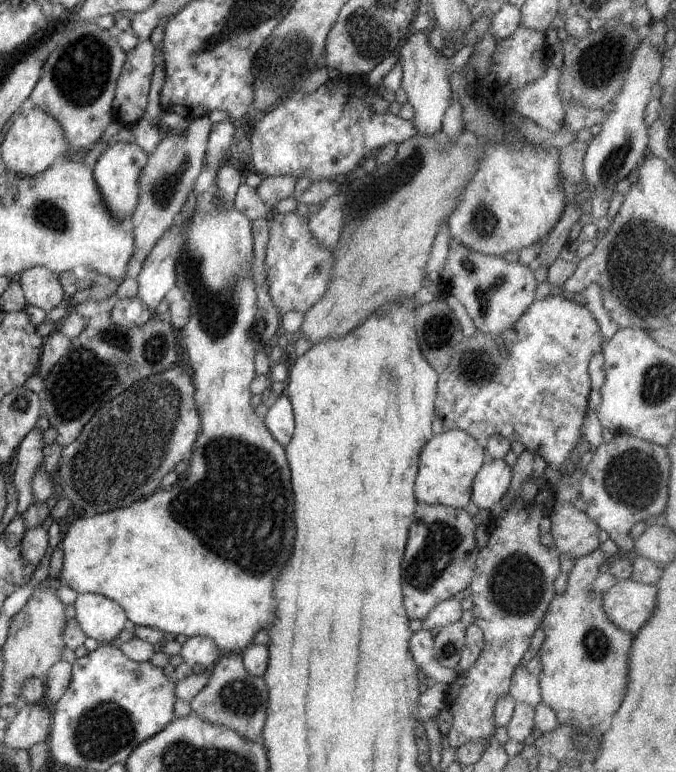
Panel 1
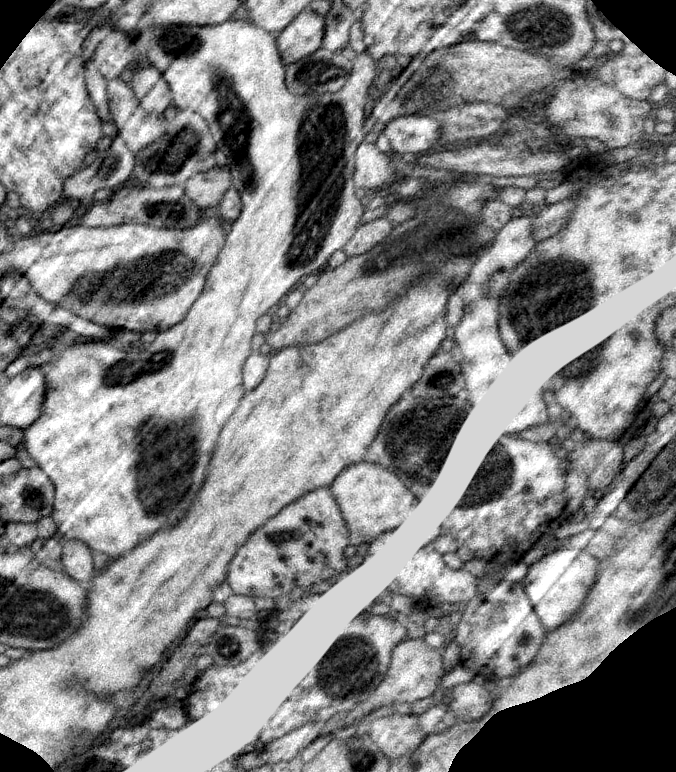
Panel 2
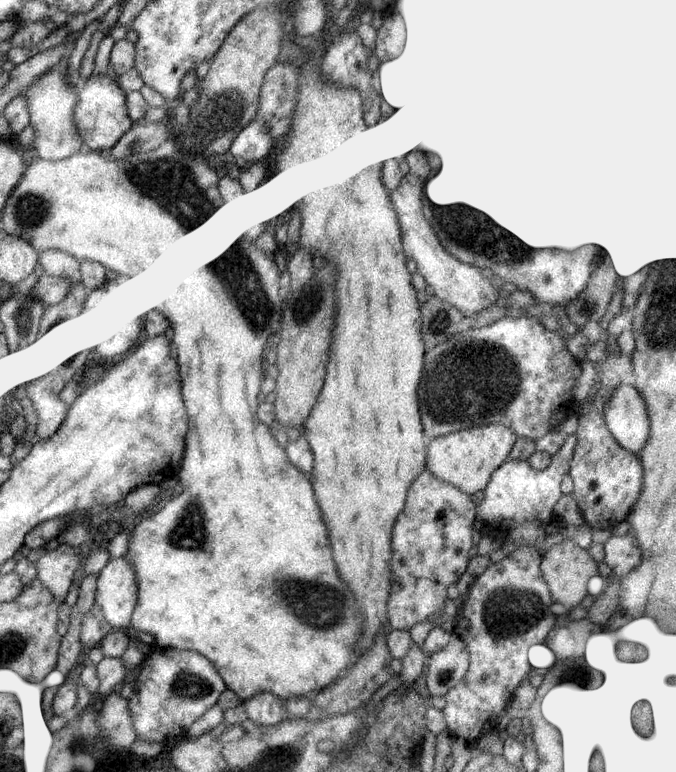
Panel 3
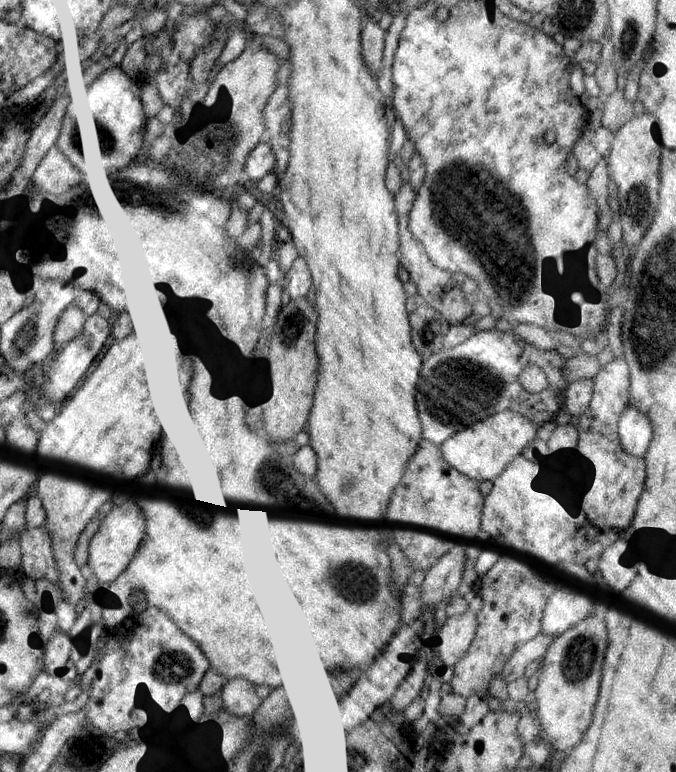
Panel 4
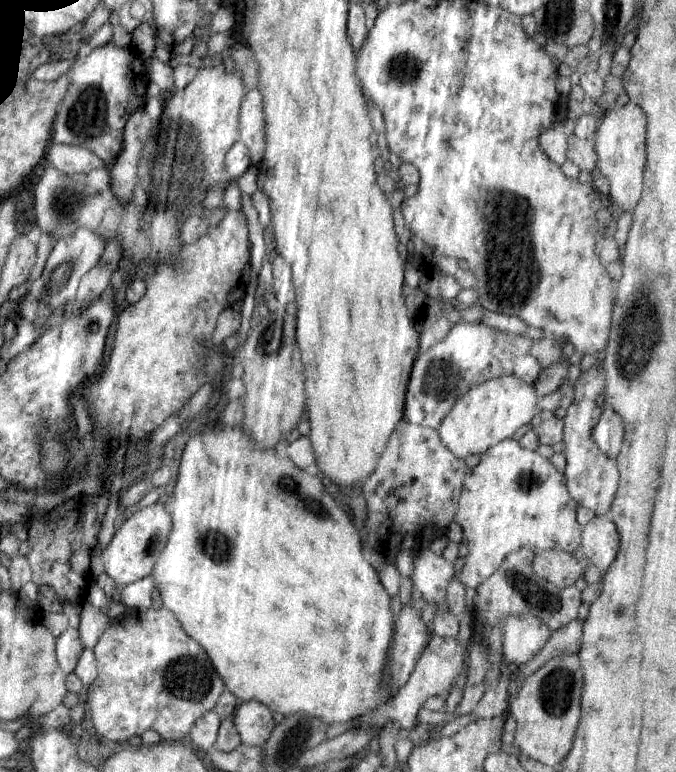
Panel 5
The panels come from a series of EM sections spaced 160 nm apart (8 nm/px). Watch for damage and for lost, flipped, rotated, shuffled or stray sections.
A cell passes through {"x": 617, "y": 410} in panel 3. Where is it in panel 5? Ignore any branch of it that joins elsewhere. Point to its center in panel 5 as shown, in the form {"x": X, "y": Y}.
{"x": 610, "y": 434}

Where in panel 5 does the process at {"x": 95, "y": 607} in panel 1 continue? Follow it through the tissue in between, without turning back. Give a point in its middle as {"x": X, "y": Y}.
{"x": 133, "y": 554}

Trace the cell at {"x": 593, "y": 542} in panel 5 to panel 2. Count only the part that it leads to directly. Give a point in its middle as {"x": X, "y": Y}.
{"x": 470, "y": 700}

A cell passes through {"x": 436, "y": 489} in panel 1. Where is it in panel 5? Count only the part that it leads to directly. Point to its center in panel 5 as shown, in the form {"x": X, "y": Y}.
{"x": 494, "y": 410}

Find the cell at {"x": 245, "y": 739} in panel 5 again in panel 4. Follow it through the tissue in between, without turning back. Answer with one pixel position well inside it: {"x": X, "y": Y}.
{"x": 240, "y": 698}

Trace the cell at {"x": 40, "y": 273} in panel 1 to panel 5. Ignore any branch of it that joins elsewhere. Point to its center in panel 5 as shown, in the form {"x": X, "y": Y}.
{"x": 17, "y": 269}

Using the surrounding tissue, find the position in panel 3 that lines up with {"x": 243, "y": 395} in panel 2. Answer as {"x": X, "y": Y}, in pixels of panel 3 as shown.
{"x": 302, "y": 474}

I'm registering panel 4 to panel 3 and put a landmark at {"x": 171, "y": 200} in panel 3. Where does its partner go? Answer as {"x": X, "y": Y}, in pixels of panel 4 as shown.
{"x": 191, "y": 220}

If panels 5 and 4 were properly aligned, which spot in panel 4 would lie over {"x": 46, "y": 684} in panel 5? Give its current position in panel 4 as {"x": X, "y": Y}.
{"x": 37, "y": 677}

